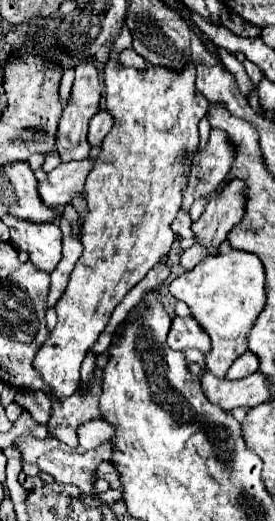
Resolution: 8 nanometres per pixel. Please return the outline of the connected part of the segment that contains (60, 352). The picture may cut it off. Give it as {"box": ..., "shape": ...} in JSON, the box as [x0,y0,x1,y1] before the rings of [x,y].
{"box":[34,53,210,397],"shape":[[[110,53],[110,59],[106,61],[106,69],[104,69],[104,85],[106,85],[106,109],[114,115],[114,127],[112,131],[106,135],[106,139],[102,141],[102,151],[98,153],[98,161],[94,165],[94,169],[90,171],[88,175],[88,181],[86,181],[86,203],[88,203],[88,215],[84,217],[84,223],[82,223],[82,245],[84,245],[84,253],[82,257],[76,261],[76,267],[70,275],[70,281],[68,281],[68,287],[66,291],[62,293],[60,301],[56,303],[56,311],[58,311],[58,323],[56,327],[52,329],[50,337],[44,341],[44,345],[40,347],[40,351],[36,353],[36,359],[34,359],[34,367],[38,373],[42,373],[42,379],[52,387],[52,393],[56,397],[68,397],[72,395],[76,389],[78,389],[78,383],[80,383],[80,365],[86,357],[86,351],[96,343],[98,335],[104,331],[112,311],[116,309],[116,305],[124,299],[124,295],[138,283],[144,279],[144,275],[160,261],[162,255],[166,255],[176,239],[176,233],[172,231],[172,221],[180,209],[180,203],[182,203],[182,191],[184,191],[184,185],[188,183],[188,167],[192,167],[192,155],[198,151],[198,123],[200,119],[206,115],[210,103],[208,99],[204,99],[204,95],[200,95],[200,91],[196,91],[196,67],[192,67],[192,63],[188,63],[188,67],[180,69],[180,71],[172,71],[168,67],[152,67],[148,65],[146,69],[136,69],[136,67],[124,67],[118,63],[118,53]]]}

